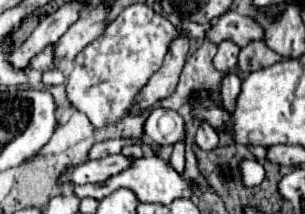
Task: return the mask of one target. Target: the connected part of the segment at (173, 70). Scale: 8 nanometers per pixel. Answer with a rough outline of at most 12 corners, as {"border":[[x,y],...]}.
{"border":[[171,43],[161,69],[137,93],[129,115],[141,115],[179,83],[189,43]]}

